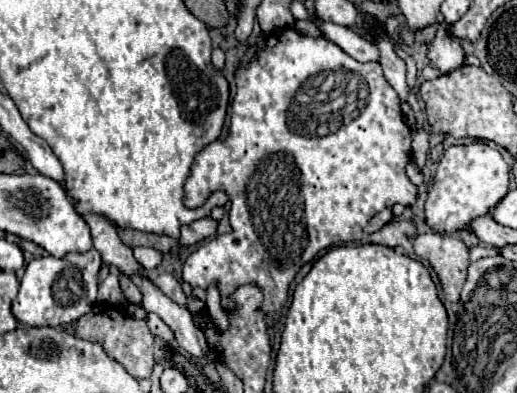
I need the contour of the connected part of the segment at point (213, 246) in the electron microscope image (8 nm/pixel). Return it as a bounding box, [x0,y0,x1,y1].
[183,28,417,326]

